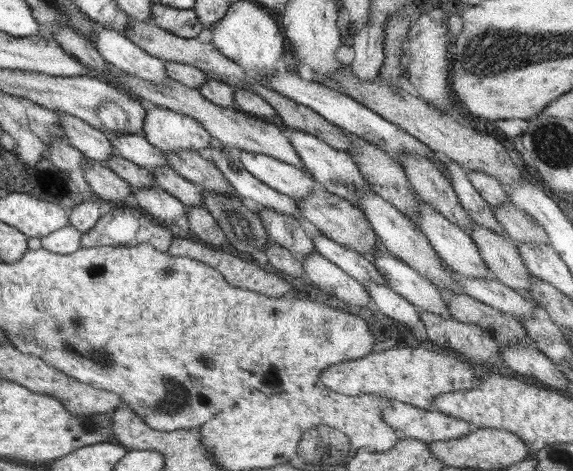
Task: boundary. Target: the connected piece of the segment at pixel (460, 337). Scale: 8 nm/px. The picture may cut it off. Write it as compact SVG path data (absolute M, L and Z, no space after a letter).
M418 310L421 322L424 323L427 337L435 345L436 349L445 350L458 355L464 359L467 359L469 363L487 363L497 370L497 367L501 367L505 370L505 363L501 360L500 353L503 348L491 335L491 332L483 330L483 328L457 321L455 318L449 316L441 316L439 314L431 313L427 310Z

